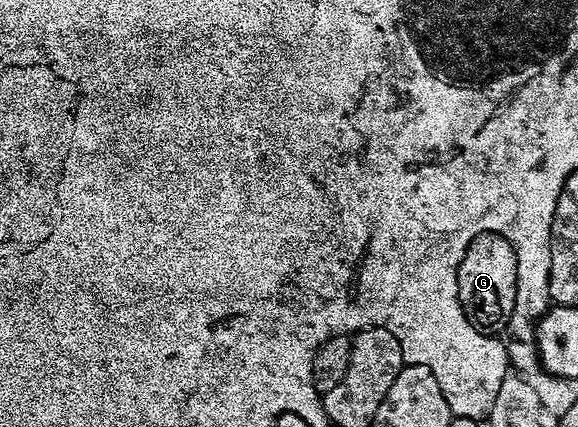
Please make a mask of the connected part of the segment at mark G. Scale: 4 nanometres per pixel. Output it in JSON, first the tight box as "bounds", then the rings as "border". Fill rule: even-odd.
{"bounds":[458,233,520,335],"border":[[[485,233],[470,242],[468,251],[464,255],[464,263],[460,263],[458,282],[460,283],[460,303],[468,315],[468,319],[479,331],[494,335],[505,330],[512,319],[513,309],[520,305],[517,299],[518,256],[508,239],[499,233]]]}

